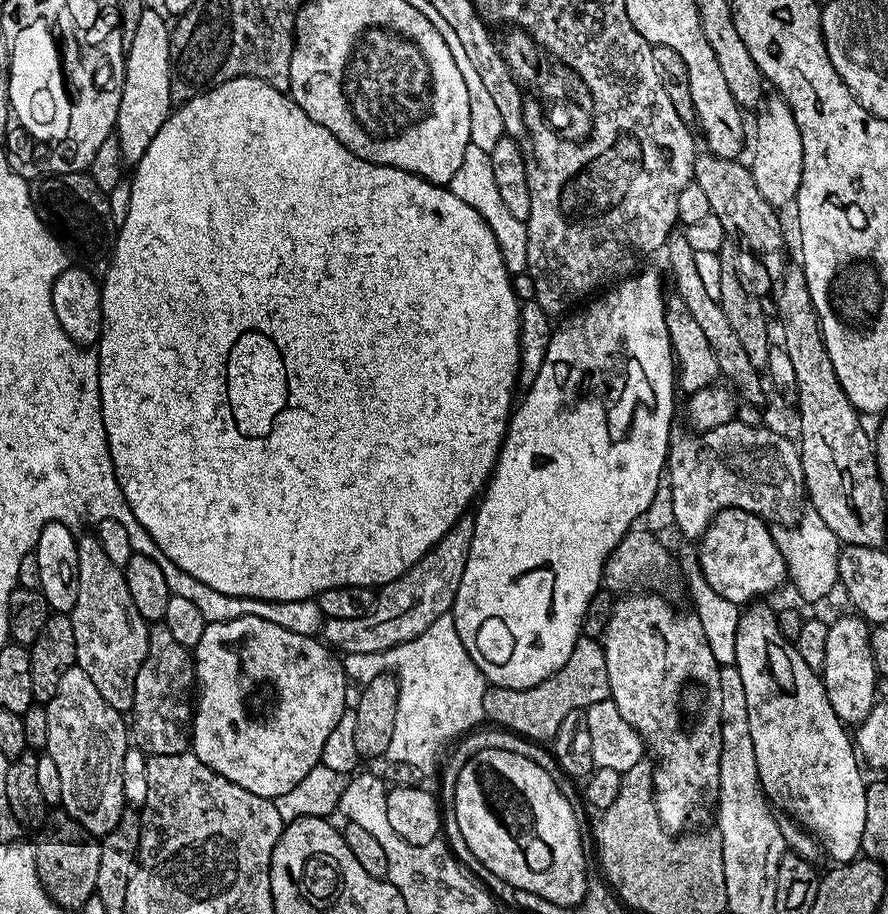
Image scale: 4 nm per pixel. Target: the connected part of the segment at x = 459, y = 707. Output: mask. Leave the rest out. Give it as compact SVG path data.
M451 614L435 620L418 638L375 653L374 660L385 664L398 682L398 714L386 753L394 763L428 772L441 763L444 747L451 740L459 741L485 723L486 681L470 654L466 654Z

